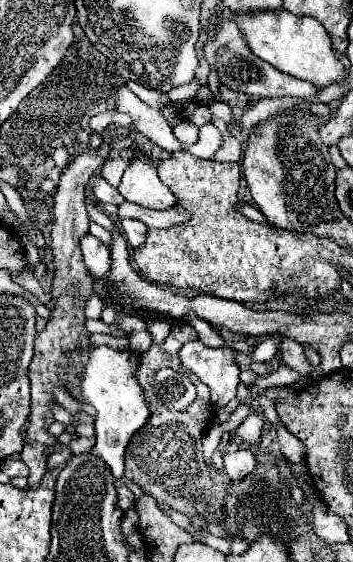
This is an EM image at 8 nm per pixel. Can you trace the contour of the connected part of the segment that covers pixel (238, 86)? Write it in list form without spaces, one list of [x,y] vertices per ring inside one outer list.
[[[220,18],[220,22],[222,22],[222,26],[218,30],[208,28],[208,40],[204,46],[204,54],[206,54],[208,64],[218,68],[218,76],[220,76],[222,84],[232,88],[234,92],[244,92],[244,94],[258,98],[258,100],[260,98],[274,98],[274,96],[312,98],[318,94],[318,86],[314,86],[312,82],[304,82],[304,80],[298,80],[294,76],[282,74],[280,70],[276,70],[268,62],[254,56],[250,52],[250,48],[246,46],[246,40],[242,40],[242,34],[238,32],[236,24],[230,18],[226,18],[226,20]]]

